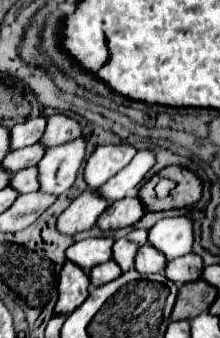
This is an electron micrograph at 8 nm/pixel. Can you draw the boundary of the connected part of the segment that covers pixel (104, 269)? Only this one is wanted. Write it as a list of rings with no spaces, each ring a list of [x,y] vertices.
[[[109,260],[101,266],[95,266],[89,274],[89,280],[91,280],[93,286],[103,286],[103,284],[107,284],[107,282],[119,278],[119,276],[121,276],[121,268]]]

